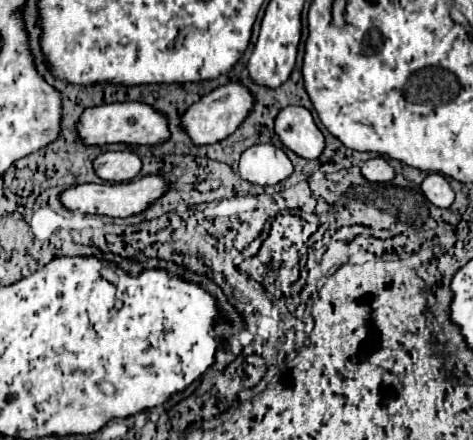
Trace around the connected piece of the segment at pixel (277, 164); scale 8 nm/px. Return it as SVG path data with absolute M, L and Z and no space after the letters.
M271 143L253 145L241 155L239 173L249 183L275 185L293 175L293 163L283 149Z

